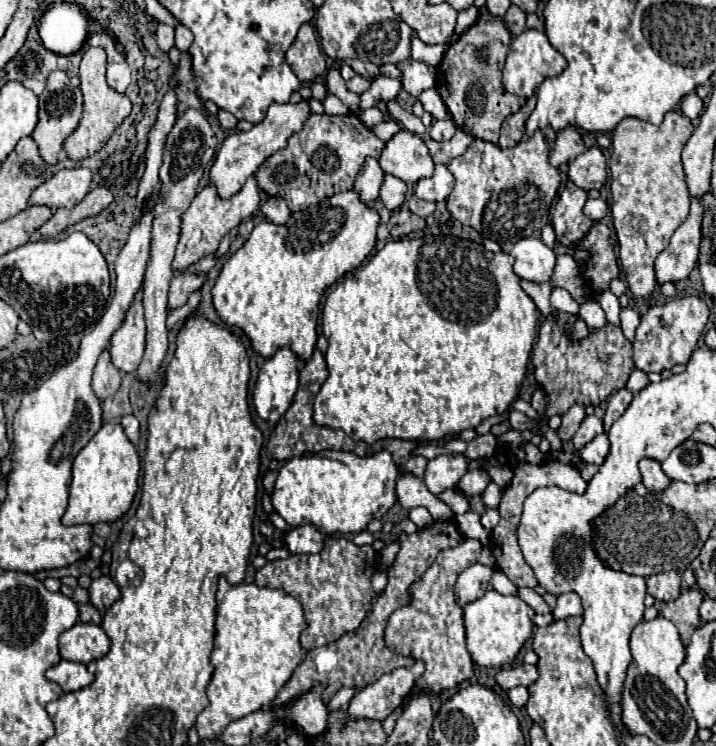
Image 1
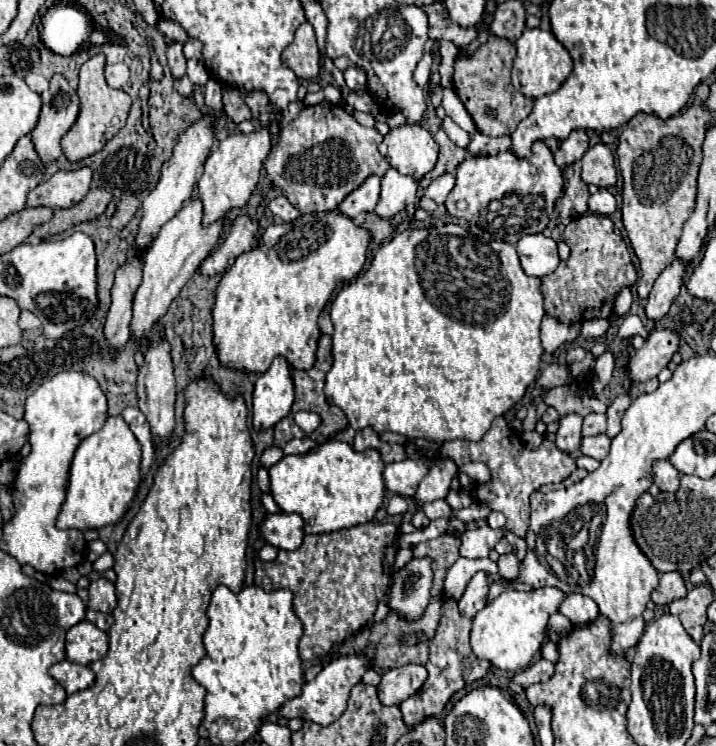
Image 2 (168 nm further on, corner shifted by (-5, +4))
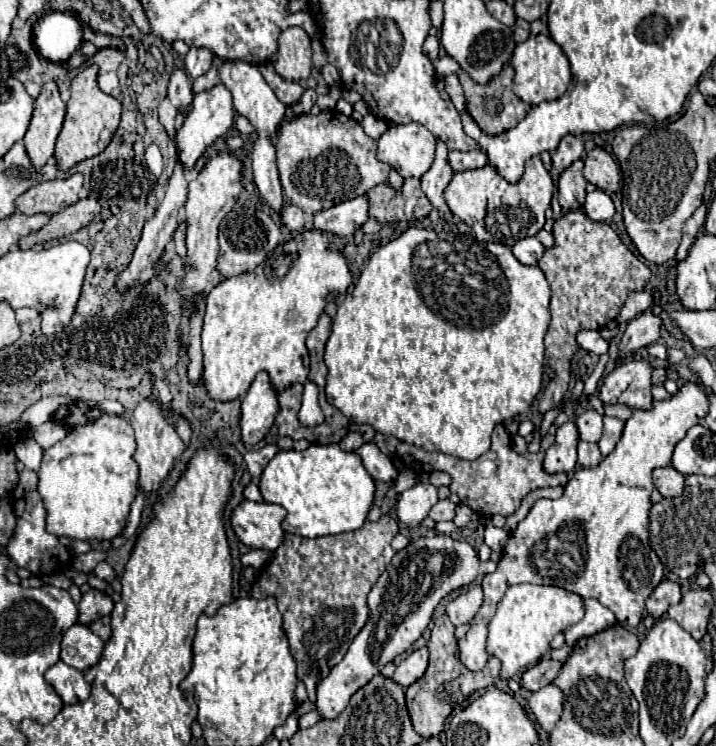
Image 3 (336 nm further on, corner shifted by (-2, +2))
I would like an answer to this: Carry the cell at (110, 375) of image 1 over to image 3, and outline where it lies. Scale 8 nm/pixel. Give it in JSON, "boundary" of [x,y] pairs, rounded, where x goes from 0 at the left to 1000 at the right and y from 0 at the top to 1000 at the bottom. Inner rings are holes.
{"boundary":[[[247,216],[244,218],[244,227],[242,227],[242,235],[236,237],[236,245],[233,245],[233,256],[230,256],[230,267],[222,272],[216,288],[203,299],[200,304],[200,315],[197,315],[197,323],[189,334],[189,342],[186,342],[186,350],[180,353],[180,358],[166,366],[163,371],[163,385],[183,385],[183,382],[200,382],[203,377],[208,377],[219,358],[222,358],[222,347],[228,342],[228,334],[233,328],[233,323],[239,320],[239,315],[244,312],[247,307],[247,299],[250,299],[250,277],[258,275],[261,269],[261,240],[258,240],[258,224]]]}

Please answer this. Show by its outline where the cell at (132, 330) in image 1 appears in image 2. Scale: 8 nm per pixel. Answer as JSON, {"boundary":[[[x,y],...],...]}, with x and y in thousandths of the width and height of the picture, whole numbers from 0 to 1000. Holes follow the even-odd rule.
{"boundary":[[[279,267],[263,269],[221,312],[221,323],[209,328],[209,334],[201,342],[201,355],[198,355],[198,379],[190,387],[187,403],[184,403],[184,436],[182,436],[182,449],[193,460],[190,471],[190,488],[197,492],[201,488],[198,476],[198,457],[209,452],[209,444],[215,441],[218,430],[235,417],[237,406],[254,385],[263,379],[263,374],[274,366],[285,345],[307,326],[307,318],[313,318],[316,296],[299,296],[296,302],[282,299],[285,291],[285,277],[279,275]]]}

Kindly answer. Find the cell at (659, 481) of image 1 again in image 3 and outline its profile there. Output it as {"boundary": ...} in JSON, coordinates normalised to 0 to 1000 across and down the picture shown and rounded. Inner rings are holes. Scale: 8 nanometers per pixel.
{"boundary":[[[934,623],[912,631],[912,650],[920,655],[926,666],[946,666],[957,653],[957,639]]]}

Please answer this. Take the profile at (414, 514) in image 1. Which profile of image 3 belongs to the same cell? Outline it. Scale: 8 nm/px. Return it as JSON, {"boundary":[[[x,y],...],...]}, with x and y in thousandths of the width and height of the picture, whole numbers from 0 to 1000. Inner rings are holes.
{"boundary":[[[619,669],[619,672],[610,672],[605,677],[605,682],[599,685],[599,693],[605,698],[630,698],[635,693],[635,674],[627,672],[627,669]]]}

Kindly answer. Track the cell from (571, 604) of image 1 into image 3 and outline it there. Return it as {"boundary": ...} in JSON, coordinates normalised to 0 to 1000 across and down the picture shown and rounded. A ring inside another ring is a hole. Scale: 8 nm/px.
{"boundary":[[[817,803],[817,811],[820,811],[817,827],[789,846],[789,859],[795,867],[800,867],[806,862],[806,857],[831,851],[831,849],[842,846],[845,840],[856,840],[862,835],[856,819],[851,819],[834,803]]]}

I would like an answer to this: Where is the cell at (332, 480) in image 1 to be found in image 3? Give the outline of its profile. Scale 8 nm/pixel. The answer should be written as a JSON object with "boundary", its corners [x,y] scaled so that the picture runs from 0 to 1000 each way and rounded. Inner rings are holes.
{"boundary":[[[434,597],[426,605],[390,605],[367,629],[362,655],[373,674],[387,674],[401,685],[392,701],[401,714],[412,714],[420,720],[451,720],[482,712],[499,712],[510,701],[513,688],[521,677],[524,647],[518,637],[510,631],[504,613],[499,607],[485,607],[473,597]]]}

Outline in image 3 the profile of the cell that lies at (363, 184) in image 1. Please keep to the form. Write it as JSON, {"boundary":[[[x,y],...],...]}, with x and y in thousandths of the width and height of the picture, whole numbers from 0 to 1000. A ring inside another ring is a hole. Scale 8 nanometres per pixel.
{"boundary":[[[513,261],[479,269],[473,275],[465,275],[454,283],[440,286],[437,288],[437,307],[448,310],[454,315],[487,318],[496,312],[496,307],[507,304],[507,299],[515,294],[513,280],[515,280]]]}

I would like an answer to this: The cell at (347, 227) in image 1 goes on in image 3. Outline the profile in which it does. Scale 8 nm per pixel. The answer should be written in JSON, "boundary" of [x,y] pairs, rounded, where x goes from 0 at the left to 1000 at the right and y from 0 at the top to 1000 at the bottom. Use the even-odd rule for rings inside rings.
{"boundary":[[[418,310],[406,323],[384,331],[351,366],[337,366],[309,377],[289,395],[289,417],[284,425],[281,465],[284,465],[284,516],[297,538],[325,538],[345,527],[362,497],[373,497],[387,527],[409,513],[426,513],[432,500],[432,473],[426,465],[429,446],[443,436],[462,395],[476,395],[490,382],[490,366],[482,345],[459,334],[459,320],[448,310]]]}

